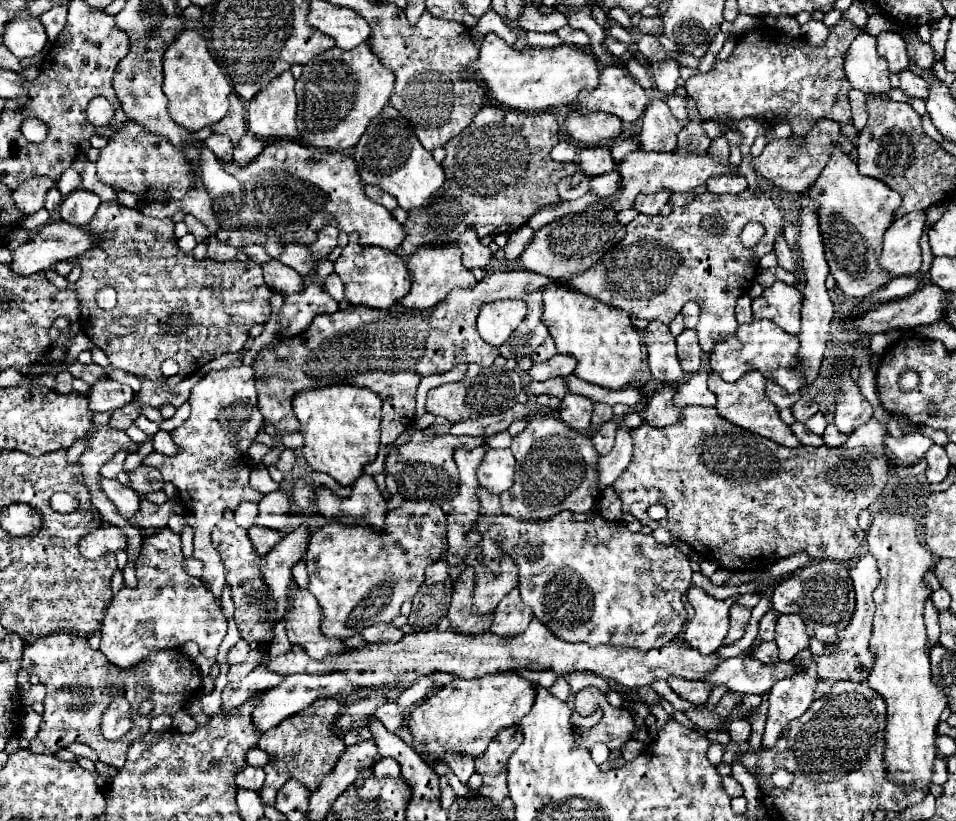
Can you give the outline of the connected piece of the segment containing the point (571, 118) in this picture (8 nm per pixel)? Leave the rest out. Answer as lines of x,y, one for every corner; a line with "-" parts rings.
572,108
564,120
564,128
576,142
582,142
586,146
598,146
606,140
618,138
622,132
622,122
618,116
612,114
580,114
576,108

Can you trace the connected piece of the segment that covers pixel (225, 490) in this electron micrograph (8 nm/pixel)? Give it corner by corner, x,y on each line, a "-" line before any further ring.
230,366
224,370
208,372
190,394
190,418
172,432
172,438
178,446
178,454
168,458
158,452
150,452
144,458
144,464
150,464
160,470
164,482
176,486
180,500
194,514
194,558
204,562
202,580
212,590
216,598
222,596
226,580
224,580
224,564
220,554
210,542
212,528
222,520
226,510
238,508
240,502
248,500
258,504
262,500
262,492
254,490
248,484
250,468
246,468
244,454
236,450
238,440
250,438
254,440
258,428
262,426
262,416
258,408
258,396
254,388
254,370
252,366

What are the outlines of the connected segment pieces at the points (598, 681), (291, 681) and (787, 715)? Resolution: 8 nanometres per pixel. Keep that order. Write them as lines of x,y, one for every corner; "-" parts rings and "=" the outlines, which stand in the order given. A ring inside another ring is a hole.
572,672
572,674
566,676
566,680
568,680
568,684
570,684
572,696
574,696
576,692
588,688
588,686
596,686
596,688
602,690
604,694
606,694
606,690
608,690
608,680
604,680
604,678
600,678
600,676
594,676
594,674
590,674
590,672
=
298,674
298,676
288,676
282,686
276,688
268,688
260,694
258,704
254,704
254,712
252,712
252,726
256,726
256,732
266,732
270,728
274,728
276,724
280,724
284,718
302,712
308,704
312,704
316,698
328,698
328,696
336,696
336,694
350,694
354,692
358,686
346,682
340,674
328,674
328,676
308,676
308,674
=
804,648
796,654
796,658
792,660
798,670
788,676
788,680
780,680
774,684
774,688
770,690
770,708
766,714
766,730
764,730
764,740
762,746
772,748
780,736
780,732
786,728
786,724
798,716
804,714
804,710
808,710
808,706
814,702
814,690
818,684
818,676
816,676
816,660
814,654
810,652
810,648

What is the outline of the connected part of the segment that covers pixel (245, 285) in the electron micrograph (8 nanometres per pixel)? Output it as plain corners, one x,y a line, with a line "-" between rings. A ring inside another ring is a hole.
102,202
86,230
98,234
102,242
84,256
76,258
82,266
82,276
76,282
76,294
82,310
78,322
82,326
82,332
92,340
92,344
106,352
114,368
120,368
138,378
156,380
164,378
160,370
162,362
172,358
178,364
180,372
166,378
166,382
174,386
186,376
196,374
210,360
226,352
240,352
250,334
250,328
254,324
266,322
272,314
270,298
274,292
264,284
260,264
252,260
198,260
192,256
192,252
182,252
178,248
172,218
148,218
136,208
118,208
118,204
-
104,286
112,286
118,292
118,304
112,310
102,310
96,304
94,296

